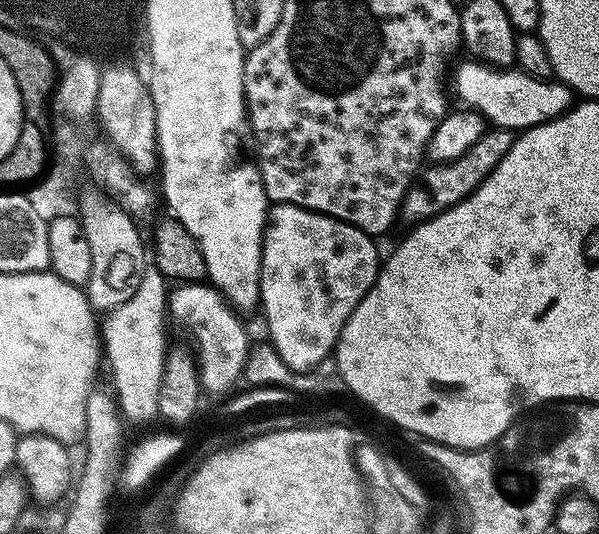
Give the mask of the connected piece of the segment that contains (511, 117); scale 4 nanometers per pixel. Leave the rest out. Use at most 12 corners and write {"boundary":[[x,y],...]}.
{"boundary":[[467,60],[455,94],[492,127],[532,130],[576,105],[565,83]]}

